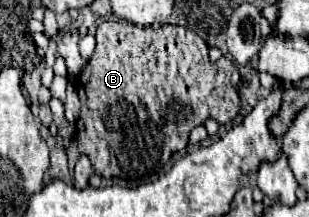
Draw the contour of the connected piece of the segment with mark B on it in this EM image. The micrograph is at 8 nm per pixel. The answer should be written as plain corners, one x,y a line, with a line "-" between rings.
104,21
98,25
96,29
96,49
94,55
90,57
88,65
84,67
82,75
80,75
80,89
84,89
86,101
82,101
82,113
76,121
76,145
78,151
82,155
88,155
92,161
92,169
102,175
102,177
120,177
120,179
136,179
136,181
150,181
154,177
158,177
166,163
170,161
170,157
174,153
184,153
186,145
188,145
188,135
196,125
202,125
206,119
214,119
222,125
230,123
240,109
240,97
238,97
238,83
240,83
240,73
234,61
220,57
218,61
210,61
208,59
208,45
204,43
204,39
200,35
196,35
194,31
188,31
186,27
180,25
158,25
158,27
138,27
134,23
122,23
122,21

